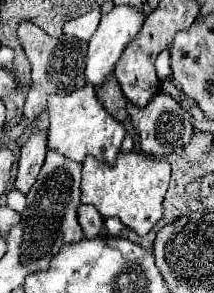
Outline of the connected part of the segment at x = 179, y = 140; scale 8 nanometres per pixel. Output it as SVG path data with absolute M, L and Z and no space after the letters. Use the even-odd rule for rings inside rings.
M166 93L154 95L144 109L140 109L140 107L136 107L132 103L126 103L126 111L128 111L130 119L132 119L132 125L138 131L140 149L146 155L168 155L176 147L184 147L190 141L190 137L192 137L190 115L180 107L178 101L174 101ZM170 139L172 139L172 143L170 143Z

